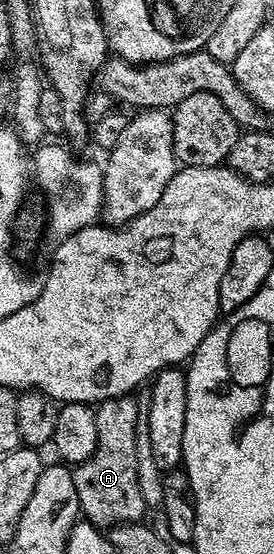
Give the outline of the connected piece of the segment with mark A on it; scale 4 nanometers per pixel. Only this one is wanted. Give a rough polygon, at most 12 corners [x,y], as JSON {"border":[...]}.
{"border":[[138,398],[95,409],[99,439],[73,469],[81,517],[108,531],[147,512]]}

